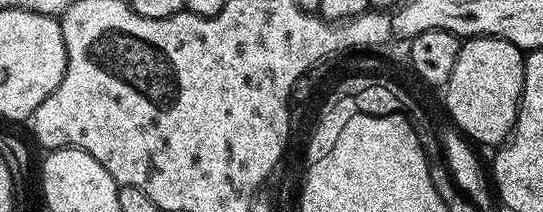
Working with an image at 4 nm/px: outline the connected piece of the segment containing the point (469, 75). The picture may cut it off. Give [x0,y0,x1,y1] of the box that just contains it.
[445,35,525,145]

